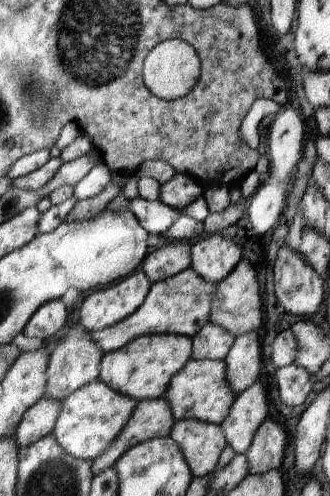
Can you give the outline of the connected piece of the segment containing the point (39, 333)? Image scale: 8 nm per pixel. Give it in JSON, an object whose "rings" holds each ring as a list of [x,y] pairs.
{"rings":[[[55,299],[48,302],[34,316],[22,331],[27,338],[51,340],[55,334],[67,323],[67,308],[63,301]]]}

